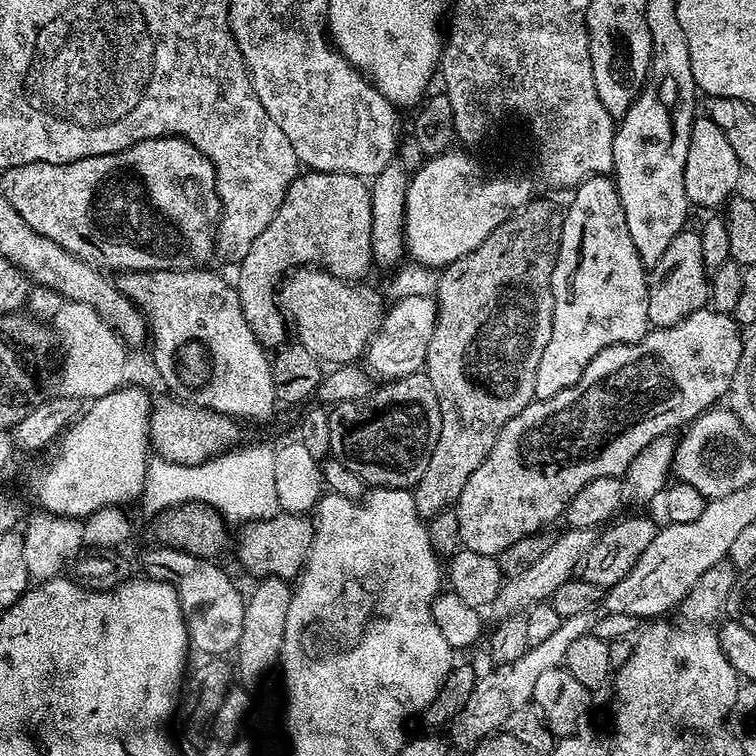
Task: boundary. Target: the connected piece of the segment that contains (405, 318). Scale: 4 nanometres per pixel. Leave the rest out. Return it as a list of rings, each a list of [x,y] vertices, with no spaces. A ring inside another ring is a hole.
[[[404,297],[395,301],[385,311],[384,321],[376,332],[376,337],[366,349],[366,368],[373,377],[381,376],[381,381],[400,380],[424,368],[426,350],[430,346],[430,334],[436,325],[436,301],[433,297]]]

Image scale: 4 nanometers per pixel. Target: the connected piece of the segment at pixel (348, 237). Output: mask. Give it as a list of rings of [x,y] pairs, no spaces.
[[[311,170],[297,175],[295,182],[286,190],[282,206],[278,206],[278,214],[270,218],[270,226],[266,226],[266,230],[262,230],[262,234],[254,238],[254,246],[250,246],[246,258],[240,261],[240,281],[235,281],[234,287],[240,295],[242,314],[246,314],[246,322],[250,322],[250,330],[254,330],[258,342],[265,349],[276,350],[285,343],[286,316],[278,307],[278,285],[289,272],[301,266],[319,266],[338,278],[353,282],[363,281],[367,277],[364,275],[373,271],[372,189],[361,177],[341,172]]]

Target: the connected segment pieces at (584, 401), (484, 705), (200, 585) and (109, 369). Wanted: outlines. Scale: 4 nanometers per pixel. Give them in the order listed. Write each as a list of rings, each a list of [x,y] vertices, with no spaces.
[[[705,306],[699,308],[697,312],[691,312],[682,322],[678,322],[674,326],[652,328],[637,344],[615,344],[609,348],[603,348],[588,363],[582,378],[578,378],[578,382],[574,386],[563,388],[561,392],[545,400],[533,400],[526,406],[526,410],[522,410],[522,414],[518,414],[514,418],[510,418],[510,422],[506,422],[506,426],[498,434],[490,454],[482,462],[482,466],[478,466],[478,470],[474,470],[474,474],[470,474],[470,482],[466,482],[466,490],[462,490],[459,500],[454,505],[454,511],[458,518],[458,530],[461,531],[461,545],[478,554],[497,557],[502,550],[506,550],[506,546],[518,542],[518,538],[526,538],[530,534],[547,529],[549,527],[547,524],[554,523],[559,516],[561,519],[567,513],[568,503],[576,497],[578,490],[582,490],[590,482],[594,482],[594,478],[619,477],[621,474],[627,473],[630,462],[634,462],[634,458],[638,458],[638,454],[642,454],[642,450],[646,450],[646,446],[650,446],[650,442],[654,442],[654,438],[675,433],[675,428],[681,429],[695,420],[701,412],[707,412],[717,402],[723,401],[720,400],[723,396],[725,399],[731,393],[734,370],[738,370],[738,358],[742,358],[743,345],[744,336],[741,325],[737,324],[729,313],[713,312],[711,307]]]
[[[592,612],[586,614],[574,614],[561,619],[558,630],[551,638],[546,638],[546,642],[534,644],[518,658],[518,662],[513,664],[502,664],[493,667],[493,672],[488,672],[479,677],[474,686],[474,694],[470,694],[470,702],[462,706],[462,710],[452,719],[450,731],[452,731],[451,743],[464,750],[471,750],[480,740],[493,735],[507,725],[510,714],[522,706],[533,703],[534,682],[545,670],[554,670],[563,665],[566,658],[566,650],[572,642],[578,638],[589,635],[594,628],[594,616]]]
[[[155,546],[149,552],[140,556],[140,564],[144,567],[143,575],[149,580],[163,580],[172,585],[180,599],[180,609],[184,615],[184,625],[188,627],[188,642],[193,649],[205,652],[212,658],[224,658],[224,655],[235,653],[238,642],[242,638],[242,618],[246,603],[245,593],[240,593],[234,585],[228,581],[228,576],[216,565],[212,558],[195,556],[189,552],[183,552],[181,548],[169,548],[167,546]]]
[[[65,301],[56,313],[52,326],[57,333],[64,332],[64,360],[58,388],[61,395],[91,402],[123,387],[127,347],[93,307]]]

